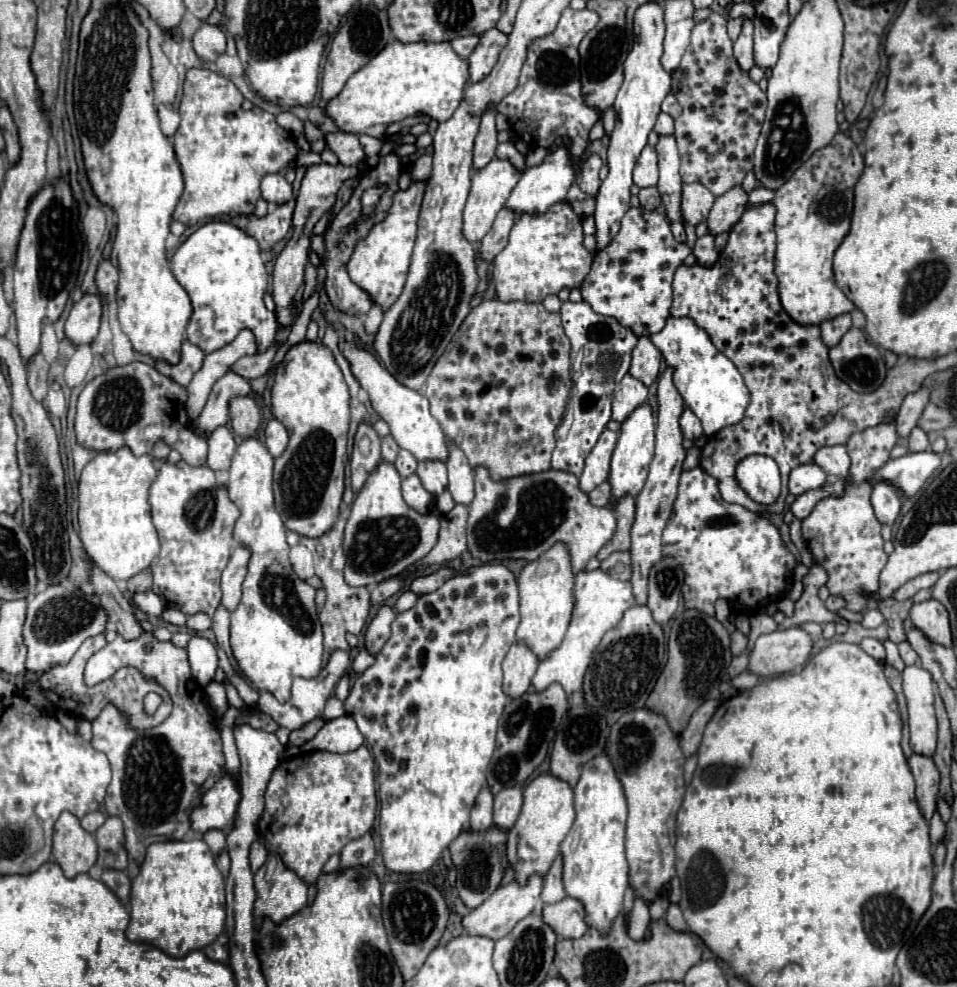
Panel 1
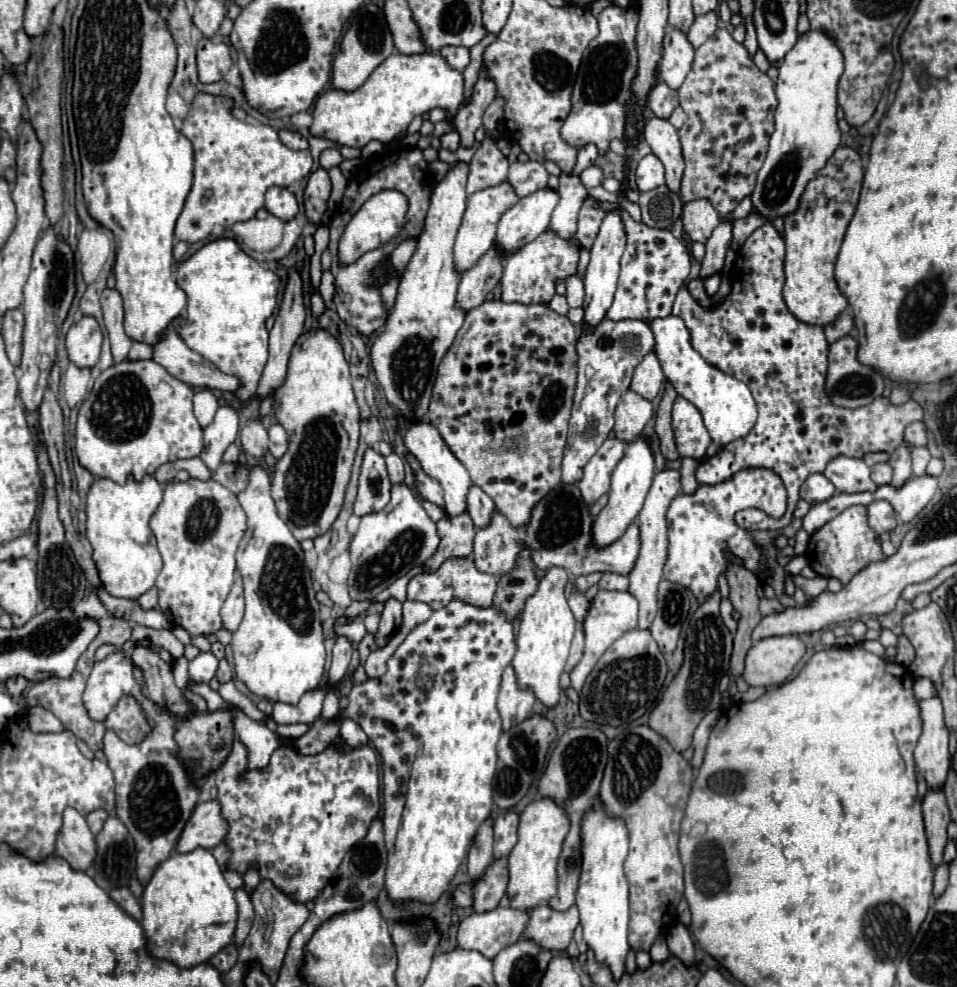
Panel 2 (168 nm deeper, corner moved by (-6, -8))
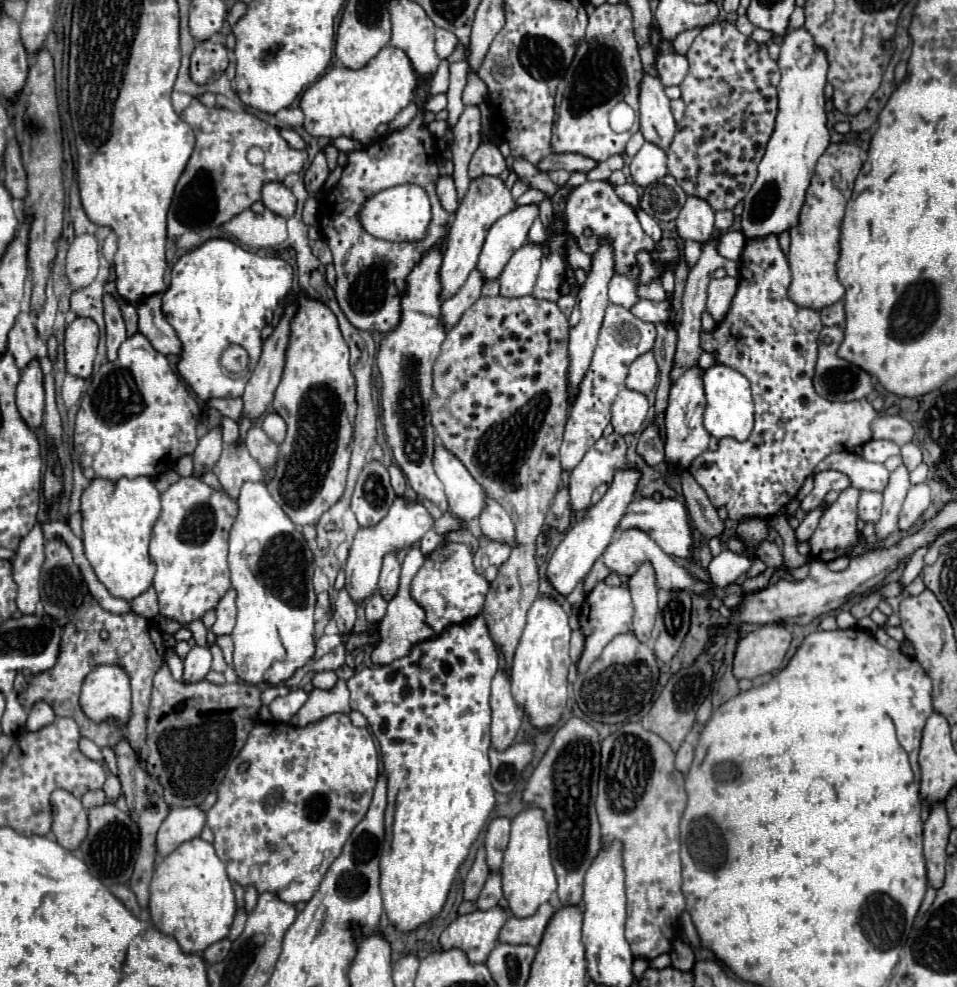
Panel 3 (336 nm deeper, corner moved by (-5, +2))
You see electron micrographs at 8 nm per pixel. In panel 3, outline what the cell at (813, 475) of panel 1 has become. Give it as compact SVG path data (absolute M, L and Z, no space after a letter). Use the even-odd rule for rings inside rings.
M818 471L812 475L812 479L814 479L814 489L800 503L800 507L804 511L816 509L824 501L824 497L828 495L828 491L842 491L850 485L848 477L844 477L844 473L840 473L840 471Z

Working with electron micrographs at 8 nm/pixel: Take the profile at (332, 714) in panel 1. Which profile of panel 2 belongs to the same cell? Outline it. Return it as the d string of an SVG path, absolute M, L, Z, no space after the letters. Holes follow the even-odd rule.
M329 691L329 695L325 695L325 701L323 701L323 717L325 719L333 719L335 715L339 713L339 699L333 691Z

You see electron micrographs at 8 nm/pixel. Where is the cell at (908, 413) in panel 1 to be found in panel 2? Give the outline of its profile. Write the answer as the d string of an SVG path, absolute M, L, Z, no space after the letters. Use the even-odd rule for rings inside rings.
M901 443L901 447L897 447L897 451L889 455L889 465L893 467L893 479L889 481L889 485L903 487L905 481L913 477L911 475L911 449L905 443Z

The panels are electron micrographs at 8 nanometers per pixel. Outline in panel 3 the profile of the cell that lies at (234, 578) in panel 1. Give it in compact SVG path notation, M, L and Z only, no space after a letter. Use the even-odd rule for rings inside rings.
M230 589L216 607L216 623L212 625L212 631L216 635L230 635L234 623L236 623L236 591Z

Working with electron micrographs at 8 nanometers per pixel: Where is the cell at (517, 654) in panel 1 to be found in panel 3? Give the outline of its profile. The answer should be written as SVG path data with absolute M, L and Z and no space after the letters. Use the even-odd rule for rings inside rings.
M500 669L492 681L492 747L506 749L512 745L524 717L524 707L518 705L510 693L510 675Z

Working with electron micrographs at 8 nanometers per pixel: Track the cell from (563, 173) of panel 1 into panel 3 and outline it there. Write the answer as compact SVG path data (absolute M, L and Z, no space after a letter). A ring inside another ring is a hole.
M536 203L518 205L490 227L478 261L478 269L486 281L496 279L512 253L528 241L528 231L538 215L540 209Z

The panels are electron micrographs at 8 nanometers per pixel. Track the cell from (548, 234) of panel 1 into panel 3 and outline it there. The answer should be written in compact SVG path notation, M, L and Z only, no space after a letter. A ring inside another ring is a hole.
M528 241L510 257L508 265L500 275L500 295L502 297L524 297L530 295L540 271L542 247Z

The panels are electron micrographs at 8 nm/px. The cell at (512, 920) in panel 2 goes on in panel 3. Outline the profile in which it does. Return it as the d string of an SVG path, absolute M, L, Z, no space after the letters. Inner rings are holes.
M500 905L488 911L476 909L474 913L460 915L442 931L440 943L444 949L464 949L472 963L484 963L488 959L488 953L496 947L500 929L510 915L510 909L504 909Z

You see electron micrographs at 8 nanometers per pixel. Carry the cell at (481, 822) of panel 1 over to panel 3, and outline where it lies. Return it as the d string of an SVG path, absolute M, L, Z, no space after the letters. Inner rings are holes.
M480 847L476 853L476 859L474 859L474 865L470 867L468 877L464 881L464 899L470 899L470 901L478 899L488 873L490 873L490 869L486 863L486 851L484 851L484 847Z

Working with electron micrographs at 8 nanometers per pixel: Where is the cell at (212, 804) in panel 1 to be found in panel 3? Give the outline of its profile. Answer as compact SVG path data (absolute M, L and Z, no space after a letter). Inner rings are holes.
M194 805L194 807L172 809L158 831L158 839L156 839L158 853L162 857L172 853L184 841L198 837L204 825L206 825L206 813L200 807Z

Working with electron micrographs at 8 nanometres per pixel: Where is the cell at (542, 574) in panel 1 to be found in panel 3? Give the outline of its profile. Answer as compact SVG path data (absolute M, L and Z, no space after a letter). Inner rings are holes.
M538 595L528 611L526 629L520 637L520 643L514 653L512 661L512 695L514 699L526 709L530 715L530 723L538 729L546 729L554 725L564 707L566 707L566 689L568 689L568 643L570 643L570 625L568 615L562 609L562 605L552 595Z

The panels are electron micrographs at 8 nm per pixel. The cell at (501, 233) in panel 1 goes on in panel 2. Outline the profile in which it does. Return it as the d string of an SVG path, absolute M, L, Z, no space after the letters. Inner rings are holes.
M491 247L479 263L461 275L459 291L457 291L457 307L463 311L471 311L485 301L485 295L495 289L501 281L503 271L503 255L499 249Z

